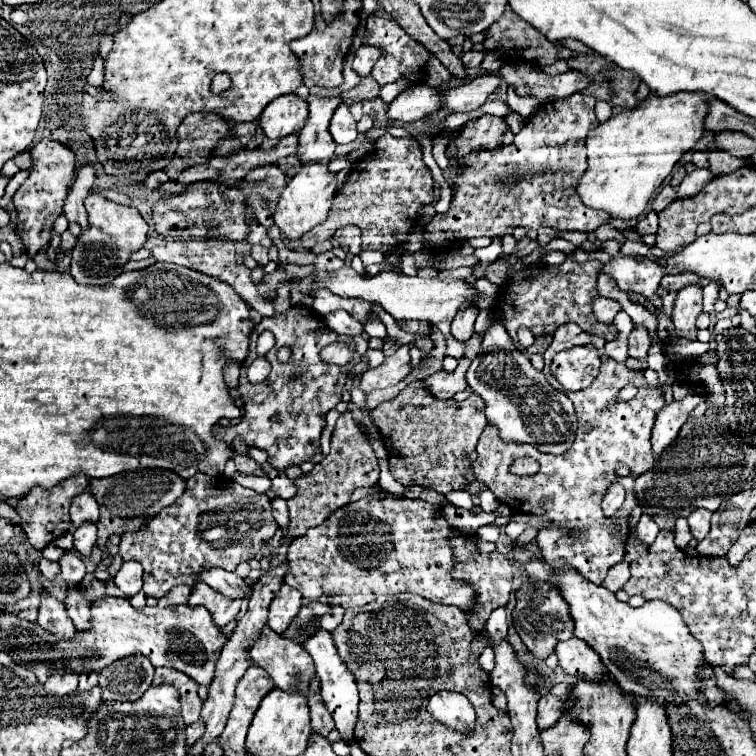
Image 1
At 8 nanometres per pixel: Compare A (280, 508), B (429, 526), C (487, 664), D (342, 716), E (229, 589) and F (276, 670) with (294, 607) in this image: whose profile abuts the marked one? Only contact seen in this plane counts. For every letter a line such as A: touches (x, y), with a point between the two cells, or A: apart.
A: apart
B: touches (296, 590)
C: apart
D: apart
E: apart
F: touches (273, 630)

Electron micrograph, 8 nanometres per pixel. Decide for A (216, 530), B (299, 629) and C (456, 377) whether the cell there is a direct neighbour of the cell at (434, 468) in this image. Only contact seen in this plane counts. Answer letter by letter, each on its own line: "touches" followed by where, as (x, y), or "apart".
A: apart
B: apart
C: touches (433, 394)

